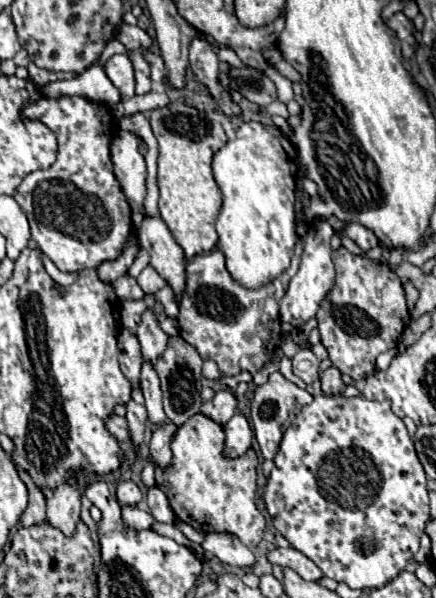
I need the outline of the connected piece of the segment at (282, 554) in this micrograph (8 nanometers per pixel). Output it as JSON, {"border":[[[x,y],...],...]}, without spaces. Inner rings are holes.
{"border":[[[273,548],[267,552],[267,560],[281,568],[295,570],[305,580],[319,580],[323,576],[323,572],[319,572],[315,562],[311,562],[307,556],[303,556],[295,548]]]}

